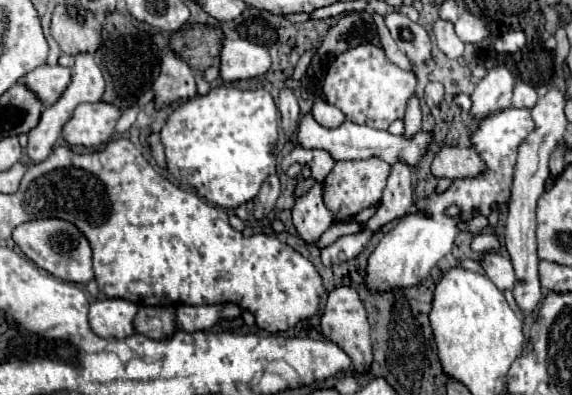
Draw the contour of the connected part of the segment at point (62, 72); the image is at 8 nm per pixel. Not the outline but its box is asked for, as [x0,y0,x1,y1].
[21,65,73,105]

